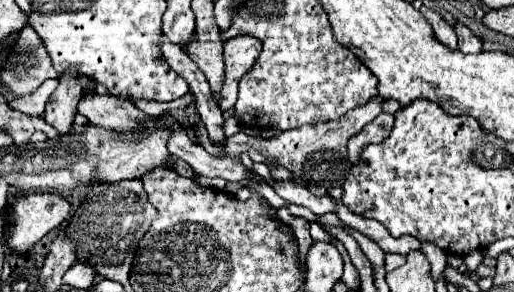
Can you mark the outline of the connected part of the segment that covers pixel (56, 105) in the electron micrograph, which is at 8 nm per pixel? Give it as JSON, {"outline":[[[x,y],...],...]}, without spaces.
{"outline":[[[68,71],[68,75],[60,75],[58,77],[60,85],[46,103],[44,121],[50,123],[58,131],[58,135],[64,135],[72,129],[74,115],[78,113],[76,105],[82,97],[82,87],[76,79],[78,79],[78,71]]]}

